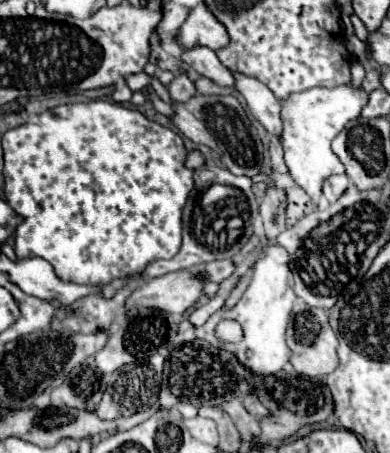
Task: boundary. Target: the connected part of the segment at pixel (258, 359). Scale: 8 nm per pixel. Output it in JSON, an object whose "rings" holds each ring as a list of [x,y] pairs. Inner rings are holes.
{"rings":[[[268,244],[266,256],[260,258],[252,268],[252,282],[246,288],[246,292],[242,294],[242,298],[238,300],[238,304],[234,308],[230,308],[230,310],[226,306],[222,306],[218,312],[214,312],[204,326],[196,328],[196,338],[202,338],[202,340],[210,342],[210,346],[214,346],[214,348],[230,352],[254,376],[278,374],[278,370],[282,370],[288,364],[290,356],[292,356],[290,348],[286,346],[286,328],[288,328],[292,304],[296,300],[296,294],[294,294],[292,286],[294,286],[294,282],[292,282],[292,270],[290,270],[288,252],[282,246]],[[218,318],[234,318],[234,320],[238,320],[242,324],[242,328],[244,328],[244,340],[238,342],[238,344],[220,342],[214,336],[214,326],[218,324]]]}

